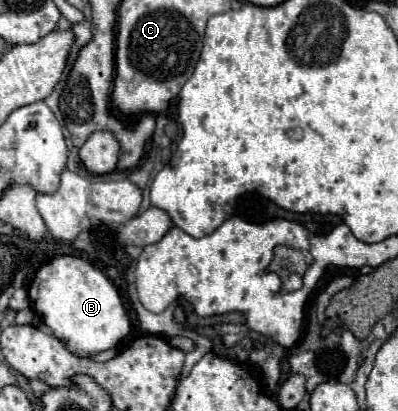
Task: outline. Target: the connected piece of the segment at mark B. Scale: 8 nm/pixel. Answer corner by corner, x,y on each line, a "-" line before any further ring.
59,256
41,266
31,282
29,300
53,334
67,342
69,352
77,356
105,352
131,332
131,322
117,288
101,268
83,258

